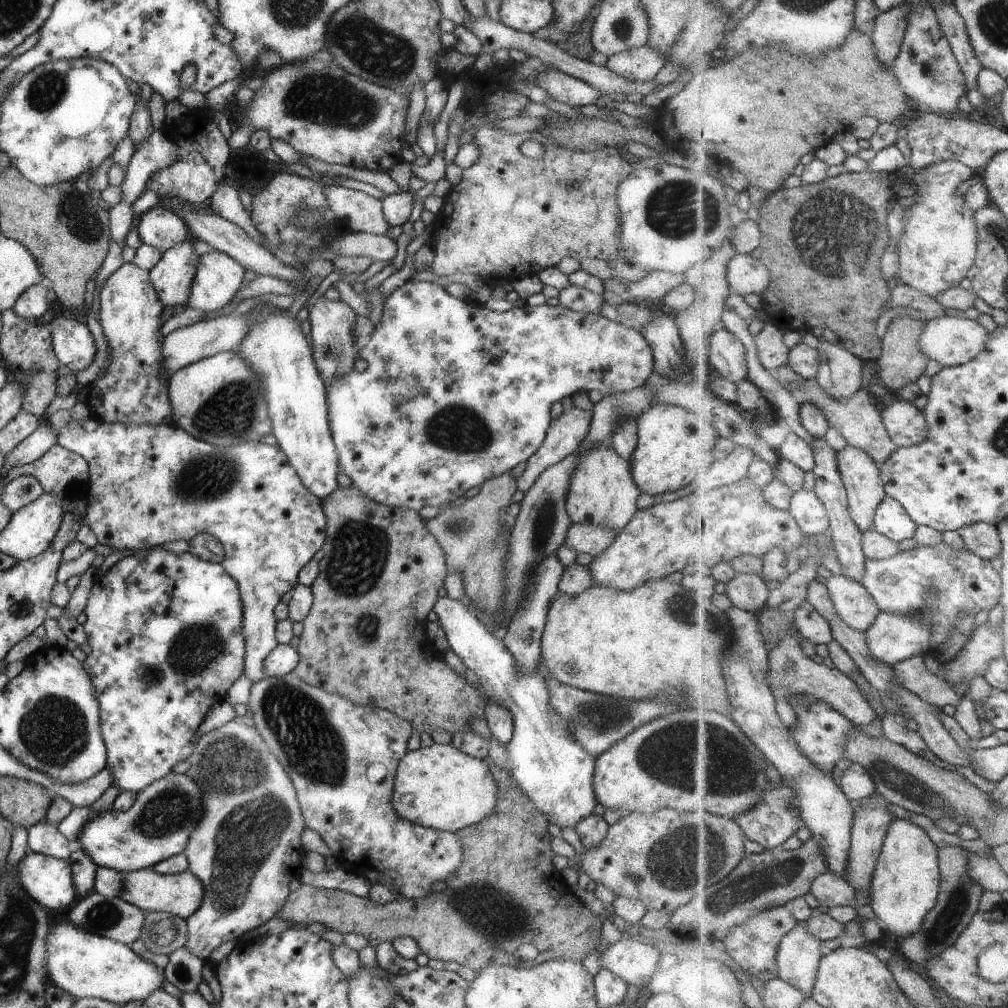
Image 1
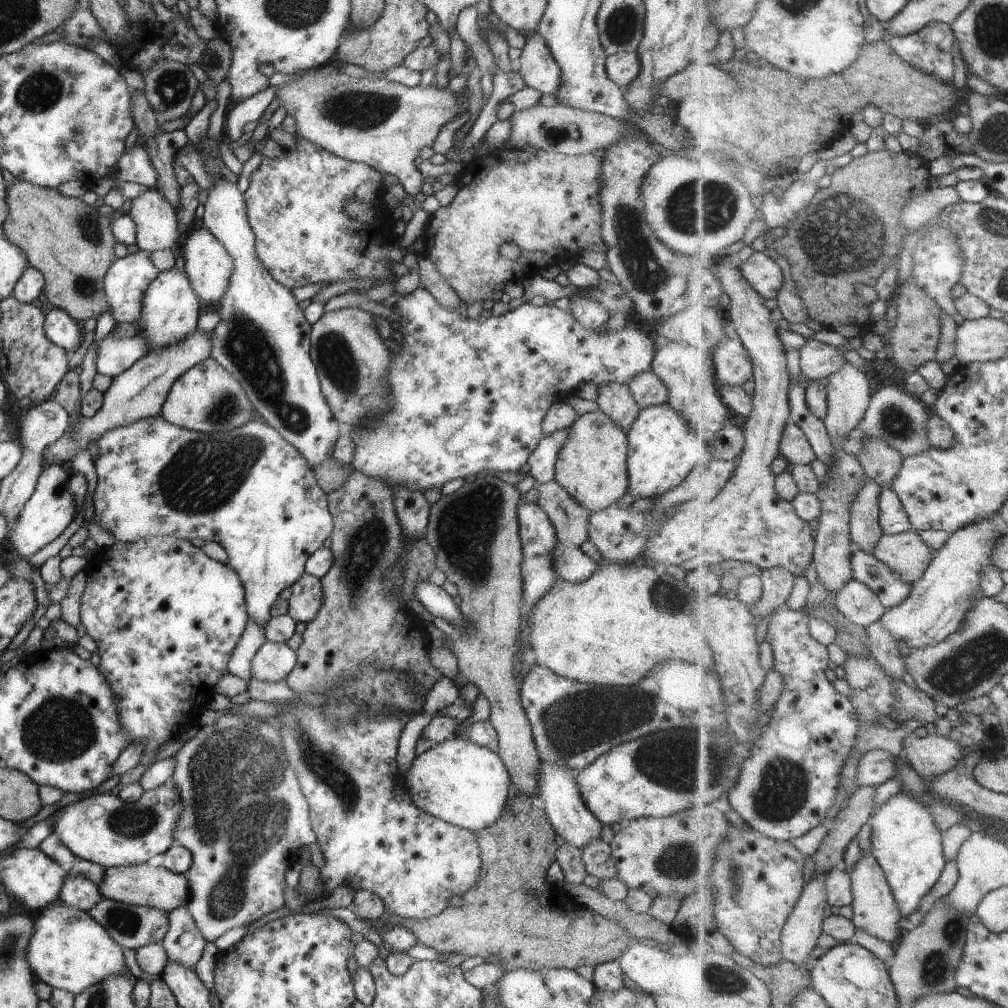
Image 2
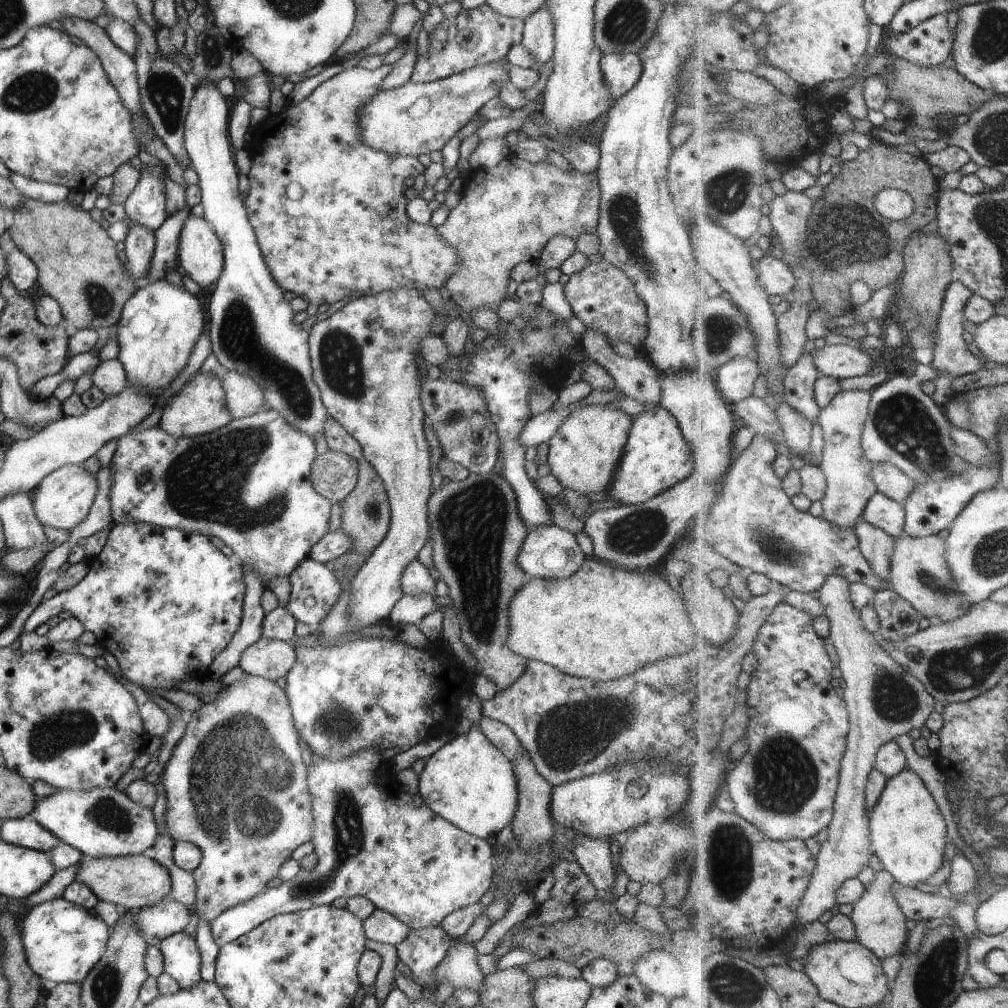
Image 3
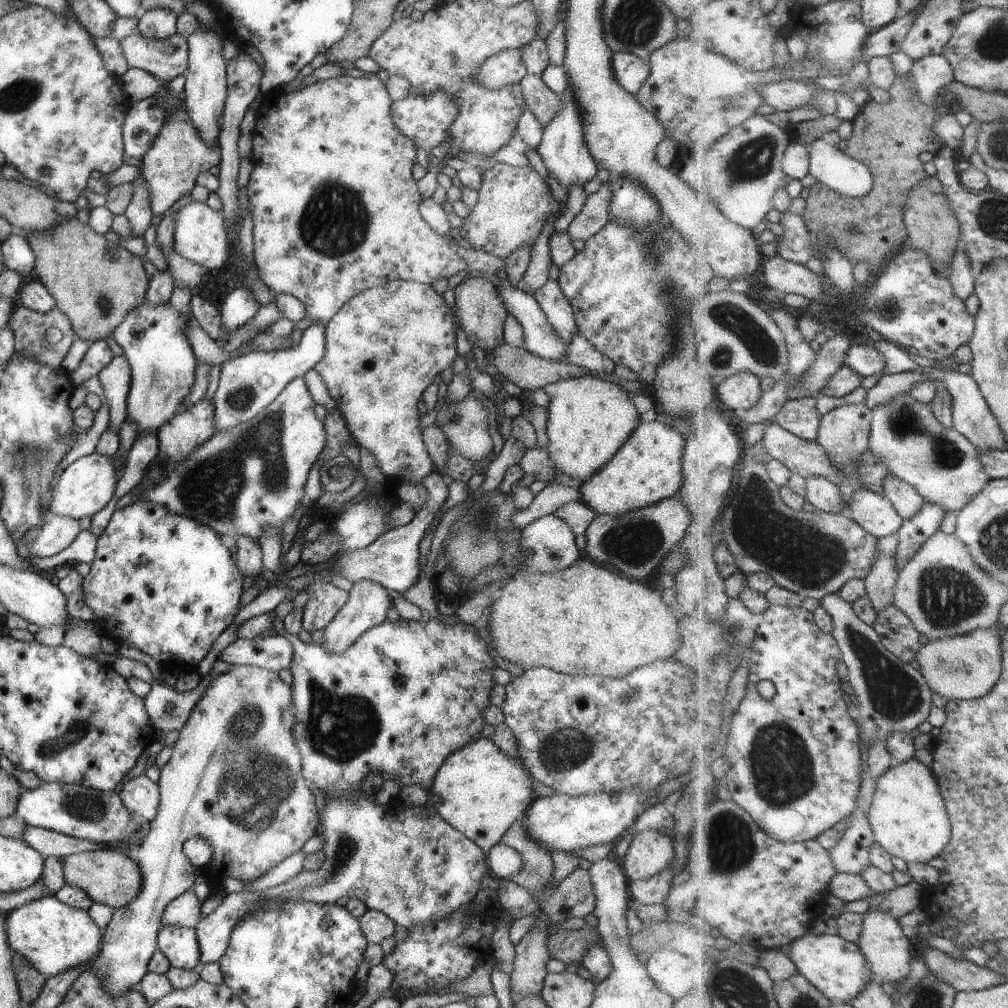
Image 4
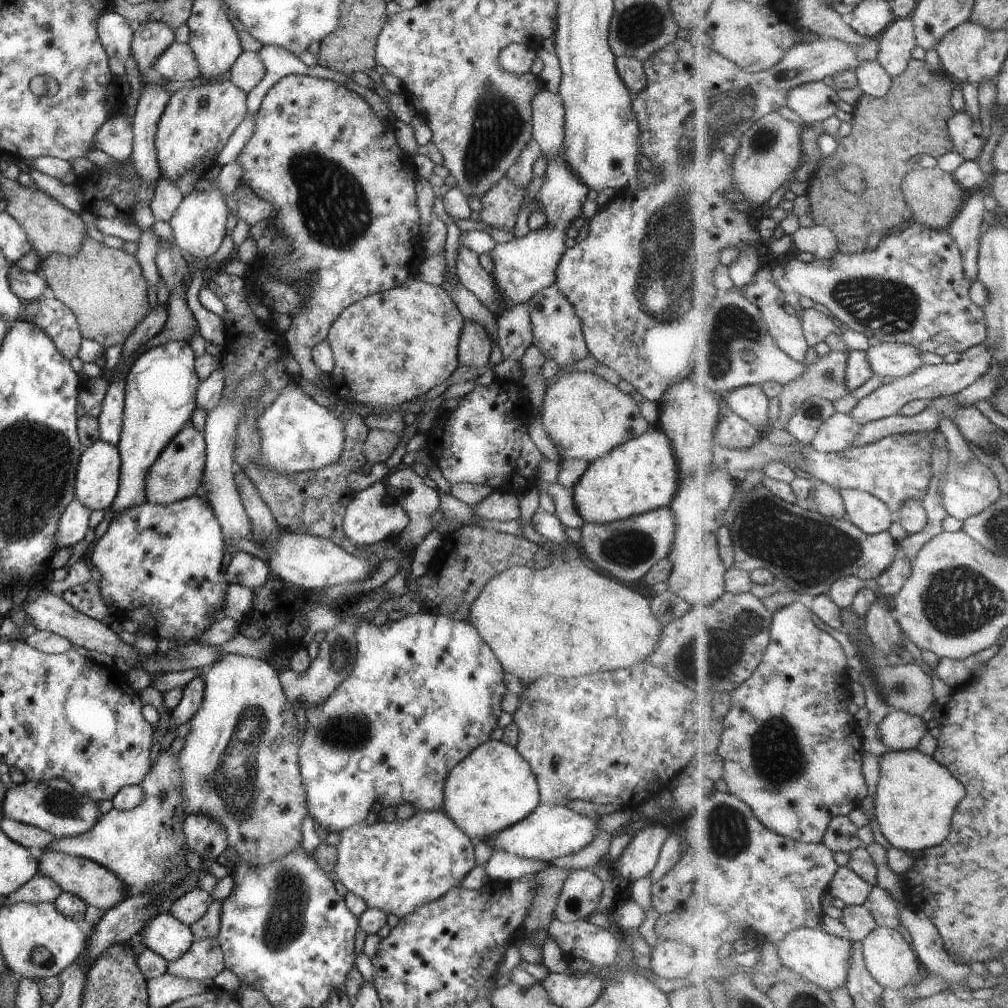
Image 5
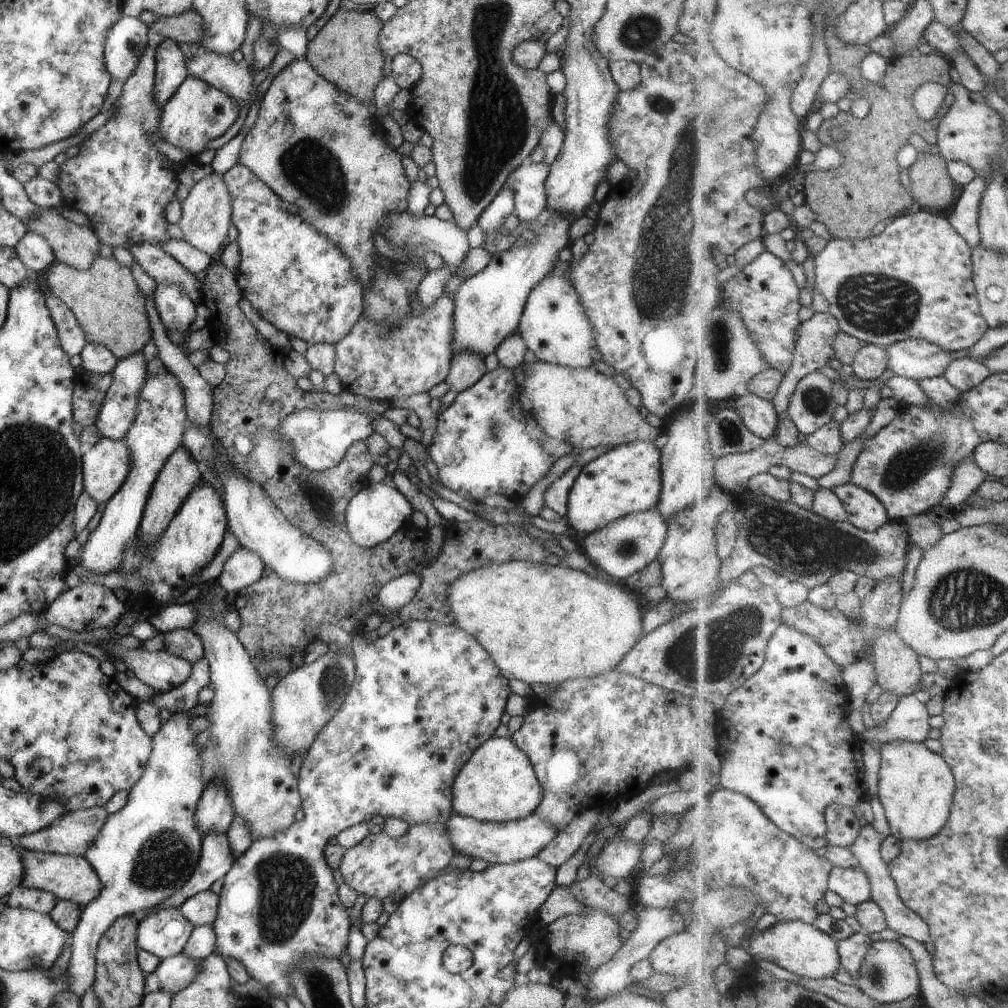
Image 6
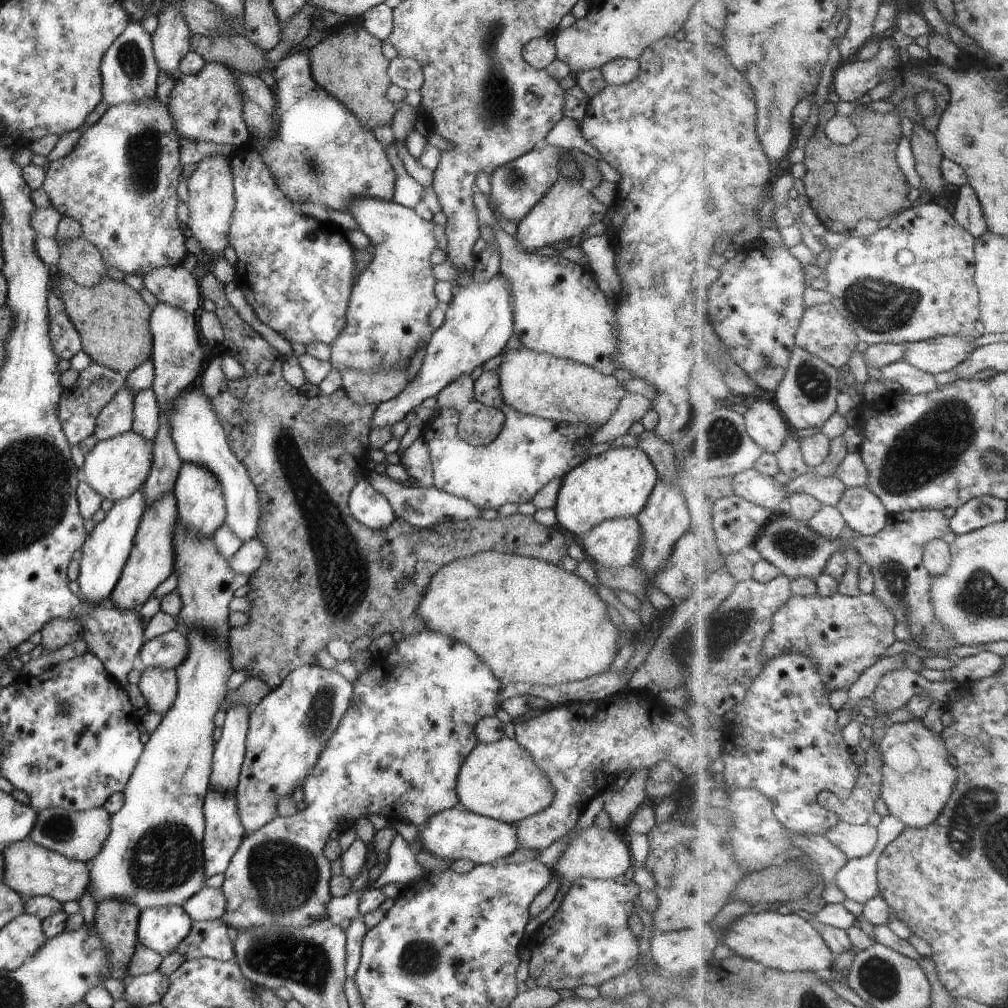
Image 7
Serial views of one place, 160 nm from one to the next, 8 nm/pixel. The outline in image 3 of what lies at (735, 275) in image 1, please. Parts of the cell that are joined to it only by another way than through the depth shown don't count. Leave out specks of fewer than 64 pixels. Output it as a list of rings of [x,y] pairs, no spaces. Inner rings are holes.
[[[766,253],[756,267],[758,277],[769,295],[787,296],[796,287],[794,272],[777,253]]]

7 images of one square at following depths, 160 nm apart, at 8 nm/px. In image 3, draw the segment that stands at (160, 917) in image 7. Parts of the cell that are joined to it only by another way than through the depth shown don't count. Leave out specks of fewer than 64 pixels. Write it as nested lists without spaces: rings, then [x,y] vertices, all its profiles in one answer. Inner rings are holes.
[[[177,932],[156,945],[162,957],[163,972],[175,980],[181,990],[191,988],[200,978],[200,956],[194,938]]]

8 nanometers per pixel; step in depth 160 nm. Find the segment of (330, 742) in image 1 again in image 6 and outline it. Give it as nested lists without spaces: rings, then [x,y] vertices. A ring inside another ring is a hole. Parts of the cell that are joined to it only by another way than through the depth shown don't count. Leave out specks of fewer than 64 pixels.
[[[419,823],[409,825],[399,837],[388,837],[381,832],[377,835],[368,834],[359,843],[344,849],[338,869],[344,883],[365,894],[380,900],[392,894],[399,900],[415,888],[435,876],[437,870],[445,868],[453,853],[452,844],[446,835],[443,823]],[[183,953],[160,959],[160,963],[146,974],[143,983],[145,993],[153,991],[177,992],[194,979],[198,970],[198,960],[187,958]]]

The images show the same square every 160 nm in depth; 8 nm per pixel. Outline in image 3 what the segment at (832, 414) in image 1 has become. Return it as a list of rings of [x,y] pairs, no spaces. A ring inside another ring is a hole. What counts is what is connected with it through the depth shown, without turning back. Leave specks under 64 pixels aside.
[[[876,463],[872,464],[872,476],[878,493],[885,494],[905,505],[915,483],[903,470],[899,470],[892,464]]]

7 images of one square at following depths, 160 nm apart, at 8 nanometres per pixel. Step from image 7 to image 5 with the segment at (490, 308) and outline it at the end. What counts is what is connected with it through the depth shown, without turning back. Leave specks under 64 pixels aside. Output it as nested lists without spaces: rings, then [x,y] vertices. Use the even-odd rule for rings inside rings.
[[[562,148],[554,157],[543,157],[546,164],[543,182],[535,200],[540,203],[546,216],[546,225],[529,231],[523,237],[513,237],[510,242],[496,244],[489,252],[492,260],[492,278],[495,279],[496,290],[500,294],[503,309],[525,304],[538,290],[555,282],[555,269],[565,252],[565,231],[572,221],[580,216],[581,204],[585,202],[587,191],[579,182],[574,172],[562,157]],[[292,374],[290,381],[279,391],[277,398],[258,416],[255,421],[257,436],[260,442],[260,465],[272,471],[300,473],[314,471],[333,464],[344,447],[344,428],[329,407],[319,406],[308,397],[298,383],[301,376]]]

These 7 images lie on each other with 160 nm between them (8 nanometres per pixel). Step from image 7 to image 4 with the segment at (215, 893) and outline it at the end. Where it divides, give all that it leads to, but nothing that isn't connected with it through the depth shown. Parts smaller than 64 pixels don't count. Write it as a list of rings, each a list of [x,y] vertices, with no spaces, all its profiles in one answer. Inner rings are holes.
[[[192,889],[177,896],[163,909],[161,925],[194,928],[200,919],[200,903]]]

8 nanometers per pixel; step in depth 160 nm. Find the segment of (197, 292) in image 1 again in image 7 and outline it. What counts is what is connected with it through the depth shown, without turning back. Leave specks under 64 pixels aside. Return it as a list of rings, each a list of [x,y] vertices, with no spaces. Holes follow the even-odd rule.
[[[211,155],[196,162],[195,169],[186,180],[188,198],[188,229],[201,249],[222,252],[228,246],[228,224],[234,207],[234,188],[230,169],[230,156]]]

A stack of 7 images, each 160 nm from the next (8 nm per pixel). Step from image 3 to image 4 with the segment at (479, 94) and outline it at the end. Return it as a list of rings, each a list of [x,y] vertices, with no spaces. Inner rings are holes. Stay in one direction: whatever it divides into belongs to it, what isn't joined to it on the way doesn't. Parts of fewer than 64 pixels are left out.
[[[503,49],[489,55],[474,75],[476,86],[498,89],[519,82],[527,74],[518,49]],[[441,91],[434,92],[429,96],[416,95],[410,92],[401,100],[391,101],[389,116],[403,136],[429,152],[429,149],[444,141],[446,130],[455,118],[457,111],[458,109],[452,99]]]

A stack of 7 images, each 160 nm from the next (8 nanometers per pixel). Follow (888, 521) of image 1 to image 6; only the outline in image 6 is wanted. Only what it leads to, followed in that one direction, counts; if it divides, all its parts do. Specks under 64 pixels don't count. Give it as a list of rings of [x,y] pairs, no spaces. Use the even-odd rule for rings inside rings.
[[[847,483],[833,489],[845,505],[848,520],[853,526],[867,532],[878,531],[890,520],[885,505],[874,493],[859,485]]]

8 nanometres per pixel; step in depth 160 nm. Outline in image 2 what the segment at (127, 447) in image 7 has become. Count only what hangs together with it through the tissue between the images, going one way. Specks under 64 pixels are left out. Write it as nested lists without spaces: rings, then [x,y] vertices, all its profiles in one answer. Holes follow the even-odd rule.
[[[59,463],[50,464],[42,469],[31,496],[22,506],[21,512],[11,524],[7,539],[17,552],[18,557],[28,559],[45,544],[57,538],[74,519],[76,506],[68,488],[69,470]]]

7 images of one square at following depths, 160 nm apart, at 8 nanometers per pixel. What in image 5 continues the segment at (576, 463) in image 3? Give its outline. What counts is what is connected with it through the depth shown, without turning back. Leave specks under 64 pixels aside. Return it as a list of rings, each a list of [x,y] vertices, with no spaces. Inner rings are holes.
[[[570,371],[555,380],[549,378],[545,385],[541,403],[541,424],[551,438],[561,460],[578,458],[590,463],[612,448],[639,436],[648,430],[648,422],[641,416],[639,404],[631,395],[622,393],[615,385],[605,381],[593,372]]]

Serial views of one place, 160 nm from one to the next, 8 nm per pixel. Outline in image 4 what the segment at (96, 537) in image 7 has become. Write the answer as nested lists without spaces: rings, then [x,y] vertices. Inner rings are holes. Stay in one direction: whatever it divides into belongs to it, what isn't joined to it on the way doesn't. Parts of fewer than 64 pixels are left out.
[[[144,300],[144,302],[137,308],[131,309],[131,312],[128,312],[127,316],[124,316],[121,324],[111,332],[109,337],[115,342],[115,344],[118,344],[121,347],[121,350],[123,350],[122,355],[127,359],[128,365],[130,366],[130,387],[128,388],[126,396],[126,419],[130,420],[135,425],[136,430],[135,433],[133,431],[133,435],[137,435],[144,430],[154,433],[157,432],[158,428],[161,427],[163,423],[166,423],[170,418],[173,418],[173,415],[177,413],[180,402],[187,396],[187,394],[189,394],[192,384],[194,383],[194,370],[197,363],[191,345],[184,335],[184,328],[190,323],[194,323],[193,320],[190,321],[189,317],[173,310],[168,302],[165,304],[150,305]]]

